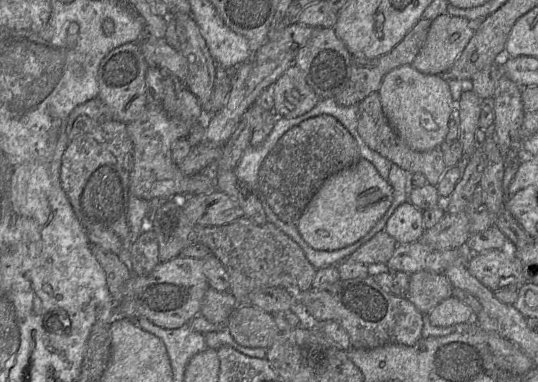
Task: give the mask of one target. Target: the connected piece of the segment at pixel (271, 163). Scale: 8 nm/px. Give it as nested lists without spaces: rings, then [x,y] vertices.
[[[311,117],[289,129],[264,159],[258,172],[258,192],[281,221],[297,226],[324,181],[360,158],[356,140],[335,117]]]

